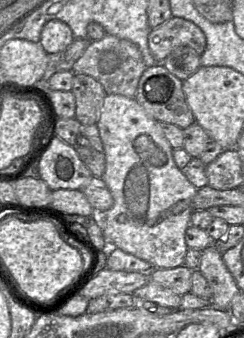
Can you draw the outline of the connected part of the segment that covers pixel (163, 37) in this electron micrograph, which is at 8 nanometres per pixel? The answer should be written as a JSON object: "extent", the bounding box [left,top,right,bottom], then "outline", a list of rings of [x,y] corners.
{"extent":[148,17,206,63],"outline":[[[171,17],[162,25],[151,29],[148,46],[157,63],[179,46],[189,46],[200,56],[206,48],[206,36],[193,22],[179,17]]]}

